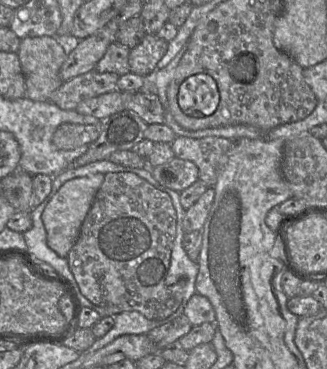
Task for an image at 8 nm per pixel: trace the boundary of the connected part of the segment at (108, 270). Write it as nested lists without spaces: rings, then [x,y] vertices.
[[[130,172],[105,174],[83,221],[78,240],[66,257],[81,294],[110,314],[137,311],[149,320],[162,320],[172,315],[178,301],[165,284],[165,279],[176,238],[176,227],[176,210],[167,193]]]

